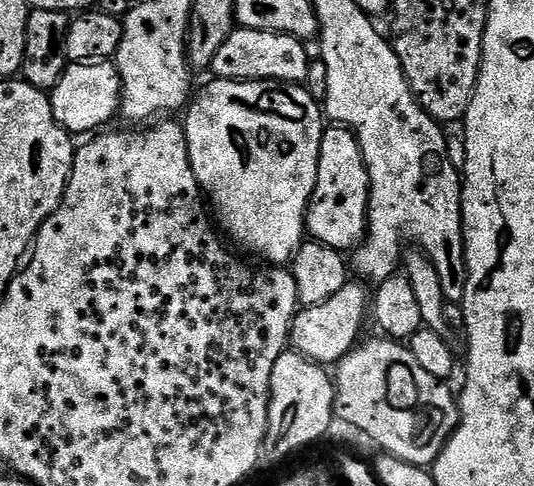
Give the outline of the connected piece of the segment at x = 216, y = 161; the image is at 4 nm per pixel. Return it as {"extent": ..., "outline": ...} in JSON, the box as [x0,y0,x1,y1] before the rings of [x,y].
{"extent":[182,78,326,264],"outline":[[[216,78],[201,92],[191,99],[186,113],[182,118],[186,144],[190,152],[190,164],[194,168],[194,176],[198,180],[205,199],[210,200],[210,210],[218,223],[219,229],[225,235],[229,234],[238,245],[252,254],[257,254],[268,264],[288,264],[295,256],[300,243],[306,238],[306,215],[308,201],[312,199],[314,184],[318,180],[318,156],[320,155],[320,141],[326,129],[326,118],[322,113],[322,106],[317,99],[310,96],[303,85],[291,82],[231,82],[225,78]]]}

